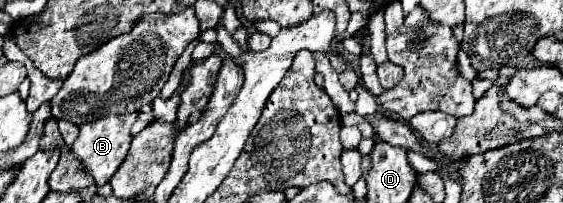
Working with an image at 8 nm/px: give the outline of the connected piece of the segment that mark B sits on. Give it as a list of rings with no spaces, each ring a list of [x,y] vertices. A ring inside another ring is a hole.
[[[133,112],[133,114],[107,114],[99,120],[95,120],[95,122],[89,122],[89,124],[81,126],[79,138],[75,140],[71,152],[85,162],[85,170],[95,178],[97,186],[107,184],[109,178],[117,172],[117,168],[125,160],[127,150],[129,150],[131,140],[133,140],[131,126],[137,120],[137,116],[139,116],[139,112]]]

